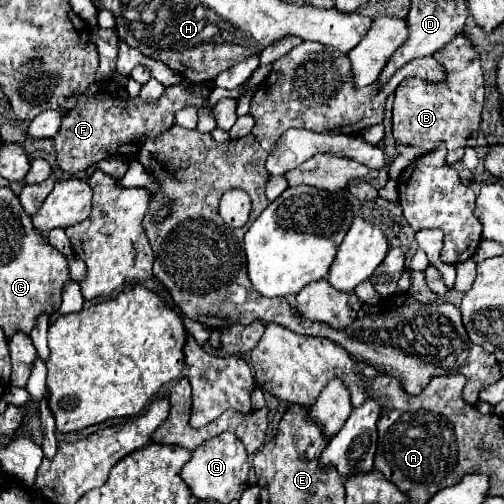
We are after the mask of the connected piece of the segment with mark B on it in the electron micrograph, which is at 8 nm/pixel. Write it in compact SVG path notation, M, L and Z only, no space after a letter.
M463 36L451 40L447 46L435 52L433 57L447 71L447 80L437 86L425 80L409 78L397 86L391 118L393 138L403 146L423 150L431 150L443 140L447 142L447 164L453 166L463 158L467 140L481 122L483 72L475 48Z

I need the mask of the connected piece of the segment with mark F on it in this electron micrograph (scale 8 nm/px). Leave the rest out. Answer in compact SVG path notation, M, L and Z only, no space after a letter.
M113 80L91 84L89 90L79 98L79 104L65 114L61 130L55 136L59 168L63 172L81 176L81 172L85 172L93 162L99 162L103 158L137 154L143 146L143 140L149 140L151 136L157 136L173 126L173 116L177 110L203 104L201 86L195 86L195 90L189 94L185 90L189 84L189 80L183 80L181 84L165 88L163 96L157 102L145 102L139 96L131 98L125 88L117 86Z

